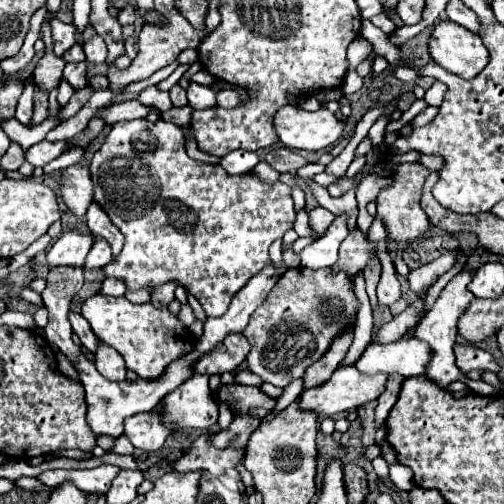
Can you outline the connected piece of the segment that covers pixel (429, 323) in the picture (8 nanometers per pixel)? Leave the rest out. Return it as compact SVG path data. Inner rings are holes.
M460 271L440 293L438 301L434 303L434 307L424 315L424 319L420 321L420 325L416 327L416 337L424 343L430 345L430 349L434 351L430 363L426 365L426 377L430 381L434 381L438 387L446 389L452 381L462 381L468 388L473 390L476 394L483 396L492 396L498 394L498 389L494 386L484 382L483 380L474 381L456 365L456 357L454 357L454 345L456 345L456 323L458 323L458 317L466 311L466 307L470 305L470 301L474 299L474 295L466 289L466 285L470 283L470 277L472 277L472 271Z

